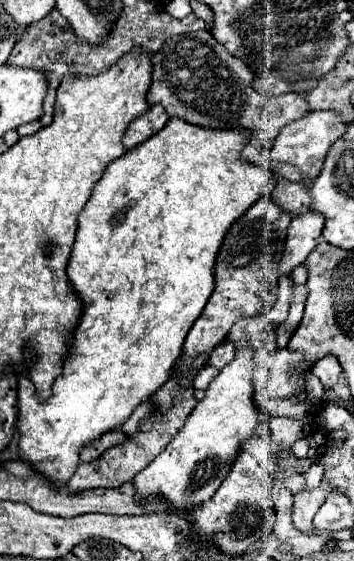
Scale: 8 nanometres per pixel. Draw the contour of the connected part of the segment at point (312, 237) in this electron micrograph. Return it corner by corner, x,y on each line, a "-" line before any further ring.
308,211
306,215
292,217
284,243
284,253
278,263
278,277
288,275
294,267
304,263
308,253
322,241
322,227
324,217
320,213

